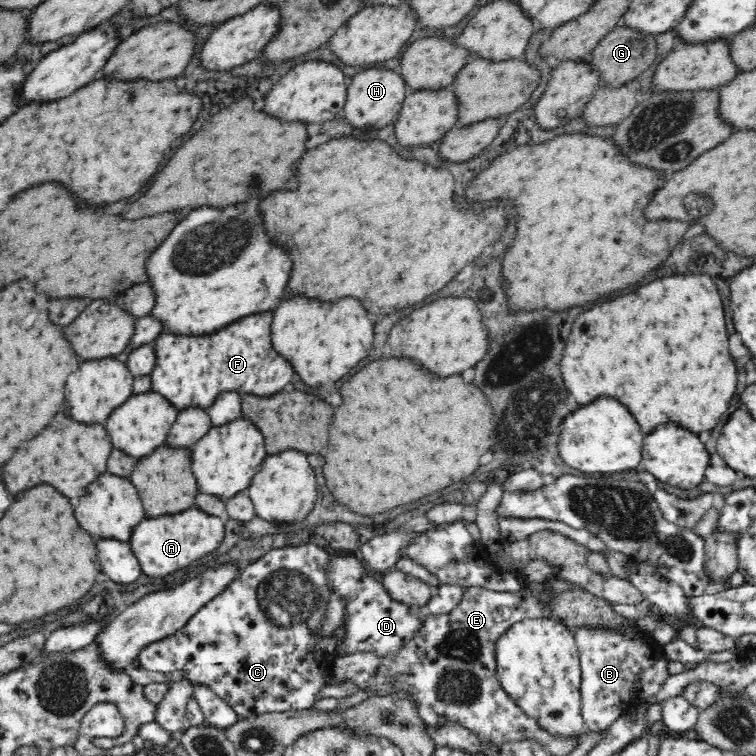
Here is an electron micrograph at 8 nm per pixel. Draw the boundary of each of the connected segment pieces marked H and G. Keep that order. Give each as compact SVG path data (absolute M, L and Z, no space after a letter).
M368 68L354 74L348 80L347 98L341 115L346 124L355 126L355 130L365 127L384 128L394 122L405 100L406 83L398 71L386 68Z
M620 23L602 40L599 40L598 46L592 50L587 60L601 72L603 84L622 86L622 84L637 78L644 69L654 62L657 48L656 37L657 35L646 34Z

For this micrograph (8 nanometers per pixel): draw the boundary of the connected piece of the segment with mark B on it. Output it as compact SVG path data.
M572 626L570 627L574 642L579 650L579 661L581 662L581 715L587 728L591 732L605 730L621 715L633 708L637 704L646 702L658 694L664 681L672 674L669 671L669 658L663 651L663 645L652 638L652 635L643 633L642 628L637 634L625 630L625 628L615 628L615 626Z

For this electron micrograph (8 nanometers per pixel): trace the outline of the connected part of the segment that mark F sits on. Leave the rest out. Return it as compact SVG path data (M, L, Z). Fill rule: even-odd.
M252 314L222 330L204 336L180 336L164 330L155 340L156 364L151 375L151 390L162 394L176 408L208 408L224 390L241 394L270 396L282 391L294 370L286 358L278 356L270 342L272 314Z

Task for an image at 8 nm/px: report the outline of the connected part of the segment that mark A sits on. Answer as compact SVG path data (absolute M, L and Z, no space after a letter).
M195 505L176 514L144 516L131 531L130 548L146 576L166 576L190 566L194 560L202 560L220 546L224 538L224 523L221 518L206 514Z

